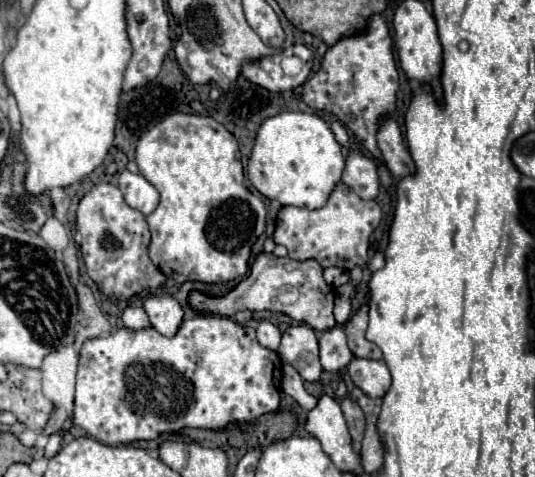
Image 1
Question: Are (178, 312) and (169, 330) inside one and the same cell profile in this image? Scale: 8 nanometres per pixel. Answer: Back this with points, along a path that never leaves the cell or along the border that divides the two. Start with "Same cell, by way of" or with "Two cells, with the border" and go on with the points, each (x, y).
Same cell, by way of (171, 319)

